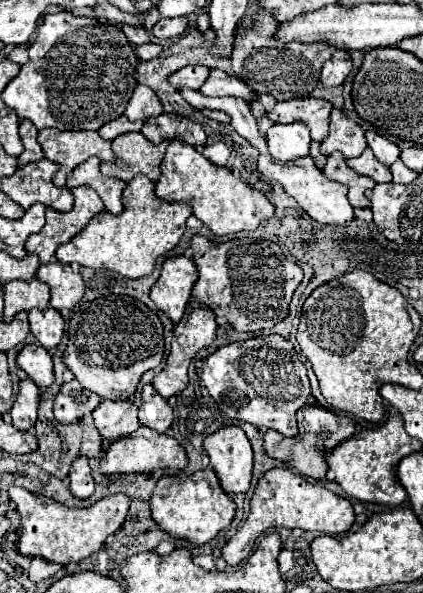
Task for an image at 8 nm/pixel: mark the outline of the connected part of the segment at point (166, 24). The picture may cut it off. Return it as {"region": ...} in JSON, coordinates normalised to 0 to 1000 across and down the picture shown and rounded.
{"region":[[[414,29],[414,32],[376,32],[352,56],[371,66],[414,66],[428,62],[437,52],[447,52],[442,29]]]}

